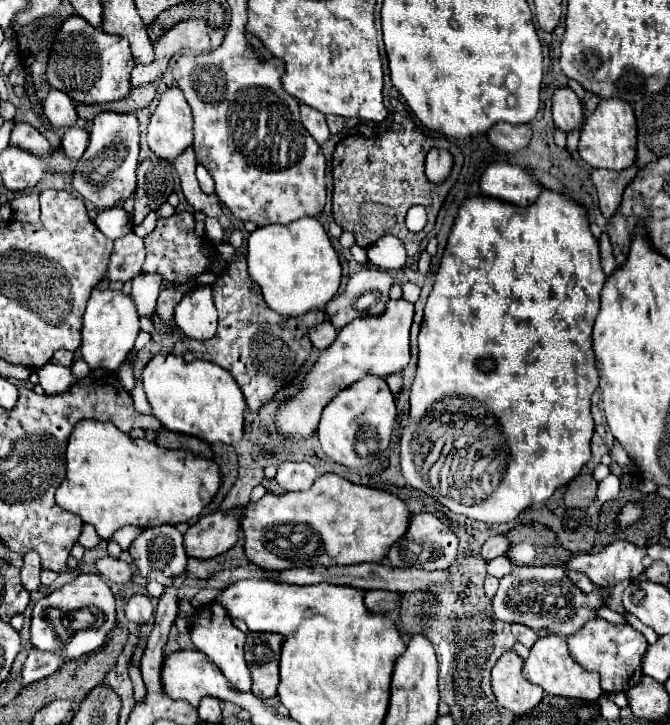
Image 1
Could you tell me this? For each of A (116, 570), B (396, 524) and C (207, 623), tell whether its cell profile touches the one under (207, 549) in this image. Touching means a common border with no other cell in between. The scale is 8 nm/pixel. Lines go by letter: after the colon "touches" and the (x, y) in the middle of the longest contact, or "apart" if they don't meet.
A: apart
B: touches (241, 520)
C: apart

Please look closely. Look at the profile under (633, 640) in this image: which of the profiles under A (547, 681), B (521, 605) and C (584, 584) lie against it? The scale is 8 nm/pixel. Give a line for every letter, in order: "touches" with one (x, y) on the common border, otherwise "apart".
A: touches (583, 667)
B: touches (580, 627)
C: apart

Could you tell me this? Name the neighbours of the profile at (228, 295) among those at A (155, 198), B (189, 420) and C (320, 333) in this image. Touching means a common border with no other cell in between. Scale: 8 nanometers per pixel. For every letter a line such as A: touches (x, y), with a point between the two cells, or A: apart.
A: apart
B: touches (217, 365)
C: touches (307, 333)

